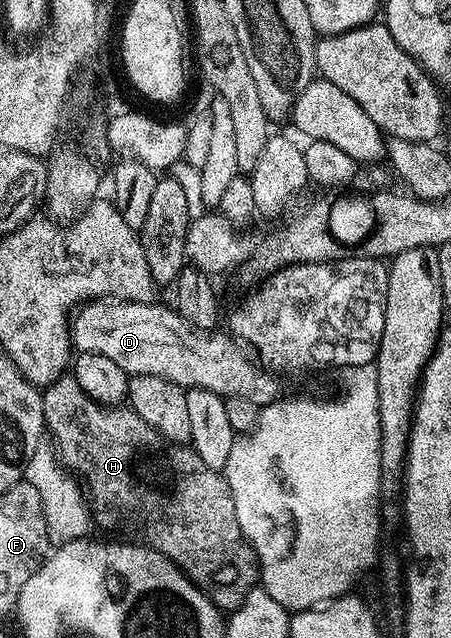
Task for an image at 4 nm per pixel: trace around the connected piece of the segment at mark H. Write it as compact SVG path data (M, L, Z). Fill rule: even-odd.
M64 373L60 375L57 381L42 388L41 394L43 396L43 421L46 430L49 432L50 438L51 435L55 438L53 447L58 458L72 472L79 471L80 476L78 475L78 478L85 484L85 495L89 500L89 510L93 516L94 526L104 527L107 531L124 531L127 534L124 536L134 537L157 553L169 557L169 561L176 563L215 602L220 612L230 613L238 609L241 601L245 601L248 593L259 583L259 560L255 557L254 549L247 544L247 538L241 533L241 525L237 525L237 509L233 505L233 493L229 489L226 478L220 472L209 469L209 465L205 465L205 461L201 461L201 457L197 457L197 453L192 451L190 446L171 443L165 437L158 435L152 427L145 425L145 421L141 421L141 417L137 417L137 413L131 410L130 406L103 407L101 404L93 402L85 393L85 389L81 389L81 385L77 385L74 374Z

